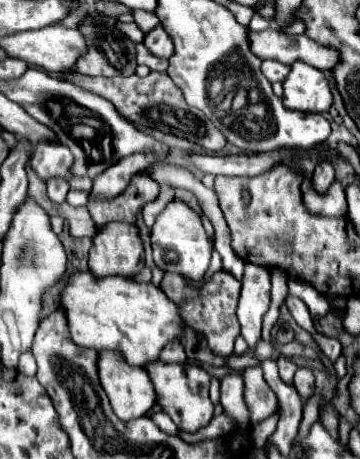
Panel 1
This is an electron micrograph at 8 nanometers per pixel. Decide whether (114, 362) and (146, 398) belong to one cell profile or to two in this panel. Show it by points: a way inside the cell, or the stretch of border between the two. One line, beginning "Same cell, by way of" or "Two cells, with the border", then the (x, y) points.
Same cell, by way of (135, 389), (145, 398)

